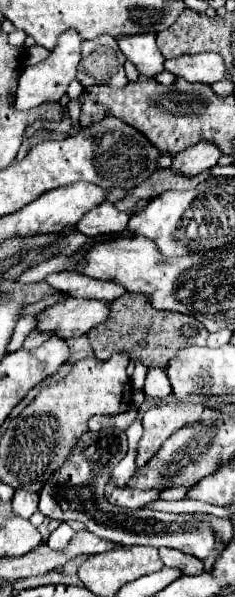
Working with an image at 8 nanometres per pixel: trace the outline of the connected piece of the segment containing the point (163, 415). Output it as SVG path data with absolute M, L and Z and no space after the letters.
M183 400L177 404L153 406L143 414L143 436L137 444L135 464L145 466L163 446L163 442L179 428L193 424L201 418L205 406L201 402Z

